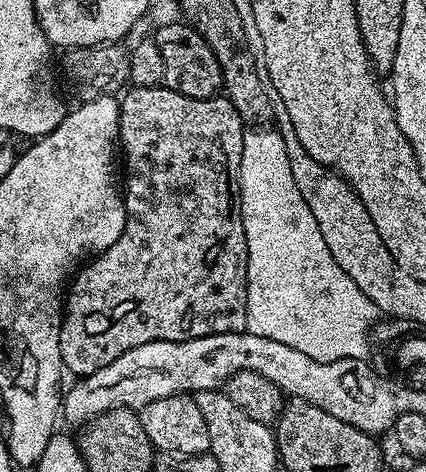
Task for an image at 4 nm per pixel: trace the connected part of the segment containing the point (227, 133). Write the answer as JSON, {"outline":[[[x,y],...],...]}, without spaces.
{"outline":[[[132,86],[123,93],[120,100],[120,139],[118,144],[122,149],[123,167],[124,164],[128,167],[128,188],[126,184],[122,192],[124,208],[128,211],[128,217],[118,242],[114,242],[114,246],[110,246],[99,256],[89,259],[75,273],[74,279],[67,289],[60,322],[60,362],[67,371],[69,368],[73,372],[73,377],[83,378],[94,374],[98,370],[102,370],[102,366],[110,366],[110,362],[114,362],[114,358],[118,358],[146,342],[178,342],[190,338],[202,338],[210,334],[243,332],[247,329],[248,247],[240,209],[240,163],[242,162],[245,131],[244,119],[223,95],[214,96],[210,100],[199,100],[198,98],[186,98],[186,94],[178,94],[163,86],[158,88]]]}

